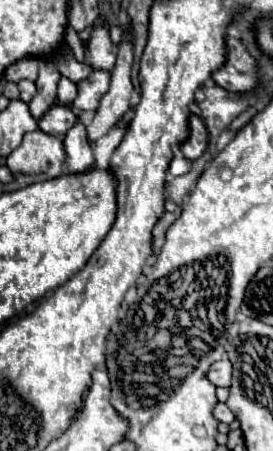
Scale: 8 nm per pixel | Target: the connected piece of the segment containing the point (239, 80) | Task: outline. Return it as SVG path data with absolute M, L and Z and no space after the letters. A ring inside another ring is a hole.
M226 38L226 62L212 78L228 92L246 92L256 86L256 64L238 38Z

